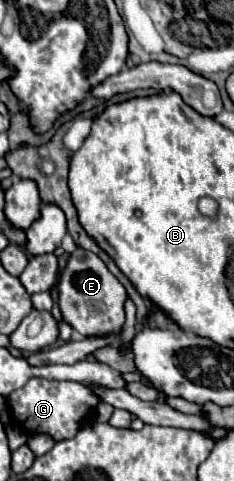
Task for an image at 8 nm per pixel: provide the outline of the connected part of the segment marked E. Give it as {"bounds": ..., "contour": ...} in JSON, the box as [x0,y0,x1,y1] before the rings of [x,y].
{"bounds":[58,248,128,336],"contour":[[[76,248],[58,276],[58,306],[66,324],[70,324],[82,336],[110,334],[124,326],[124,302],[128,298],[126,288],[106,268],[106,264],[88,250]]]}

